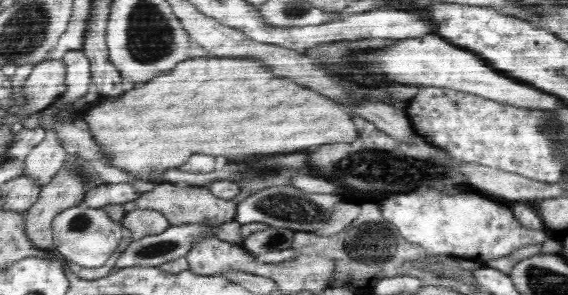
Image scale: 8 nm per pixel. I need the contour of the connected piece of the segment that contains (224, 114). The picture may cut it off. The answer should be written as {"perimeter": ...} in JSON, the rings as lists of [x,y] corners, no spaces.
{"perimeter":[[[189,58],[176,64],[172,72],[166,72],[140,88],[128,86],[122,98],[113,100],[114,102],[101,98],[100,102],[85,110],[83,120],[106,159],[112,158],[118,168],[132,172],[144,180],[150,174],[178,168],[192,154],[244,160],[248,156],[282,154],[332,142],[350,144],[358,136],[356,124],[352,120],[352,108],[342,106],[336,100],[330,100],[314,90],[308,90],[294,80],[276,76],[266,64],[252,58]]]}

